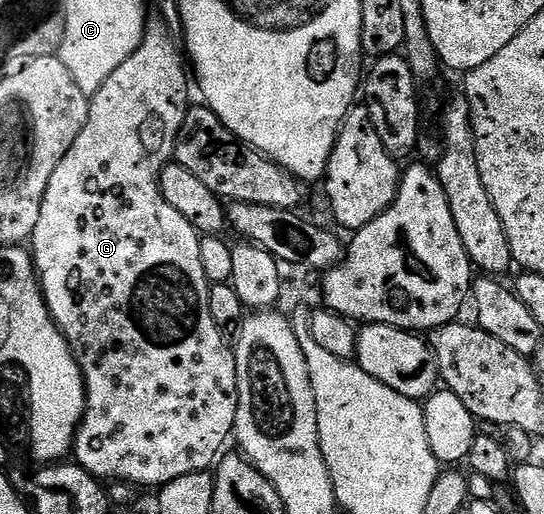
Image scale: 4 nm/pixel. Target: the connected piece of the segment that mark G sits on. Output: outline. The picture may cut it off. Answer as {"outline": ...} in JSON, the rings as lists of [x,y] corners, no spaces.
{"outline":[[[159,18],[149,19],[144,26],[144,37],[138,46],[138,50],[134,50],[134,54],[130,54],[130,58],[126,58],[126,62],[122,62],[122,66],[118,66],[118,70],[114,70],[114,74],[110,74],[110,78],[106,78],[106,82],[102,82],[102,86],[90,97],[88,106],[88,117],[86,118],[86,126],[82,126],[82,134],[78,134],[78,138],[74,138],[74,146],[70,146],[70,150],[66,150],[66,154],[62,158],[62,162],[58,162],[58,170],[54,170],[54,174],[50,174],[50,186],[46,186],[46,194],[42,198],[42,210],[38,214],[38,226],[34,226],[32,238],[30,241],[30,255],[32,263],[35,267],[38,277],[40,290],[43,293],[44,305],[48,308],[48,315],[52,317],[56,327],[59,328],[64,336],[65,342],[68,343],[68,349],[72,352],[72,357],[78,362],[80,372],[84,376],[84,417],[80,420],[80,426],[76,430],[76,439],[74,441],[74,460],[80,467],[87,470],[91,476],[95,476],[104,482],[127,482],[133,486],[141,486],[145,484],[153,490],[159,489],[161,486],[174,482],[174,478],[182,478],[182,474],[194,474],[195,472],[209,471],[217,463],[218,457],[221,455],[223,446],[227,440],[233,435],[236,427],[236,415],[238,414],[238,382],[236,381],[236,358],[231,347],[226,345],[226,337],[220,333],[219,326],[214,322],[214,318],[210,318],[210,306],[208,305],[209,282],[206,274],[202,270],[202,257],[200,254],[200,238],[201,233],[197,232],[194,226],[190,226],[190,222],[186,222],[186,218],[182,218],[182,214],[178,214],[178,210],[174,210],[166,202],[166,198],[162,198],[162,190],[160,189],[160,175],[166,165],[175,157],[176,139],[180,133],[182,122],[186,118],[190,101],[188,101],[188,76],[190,80],[190,72],[186,67],[185,57],[176,49],[173,33],[169,32],[168,27],[164,25],[164,21]]]}

